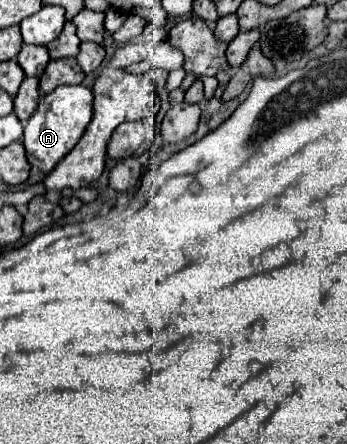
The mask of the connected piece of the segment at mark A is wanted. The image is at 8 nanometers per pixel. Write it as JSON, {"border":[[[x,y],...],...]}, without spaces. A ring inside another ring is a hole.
{"border":[[[59,86],[53,92],[49,92],[37,106],[35,114],[25,126],[23,144],[27,150],[27,160],[49,174],[59,160],[63,160],[73,146],[83,136],[85,128],[89,126],[93,118],[93,88],[91,86]]]}

